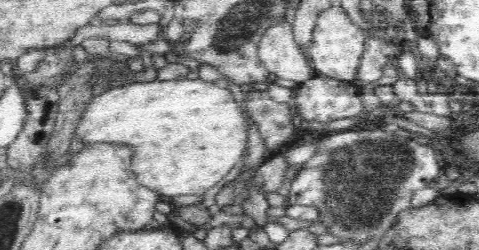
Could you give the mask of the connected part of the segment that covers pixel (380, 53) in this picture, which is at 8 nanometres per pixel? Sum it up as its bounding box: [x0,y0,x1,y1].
[356,30,397,82]

